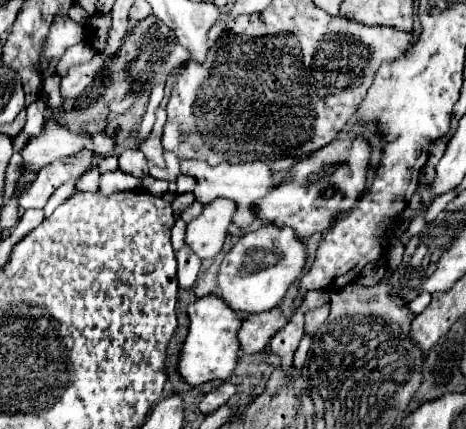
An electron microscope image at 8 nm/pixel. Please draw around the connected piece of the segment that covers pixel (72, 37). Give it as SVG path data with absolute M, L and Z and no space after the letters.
M56 16L52 28L50 28L50 34L46 38L46 48L42 50L42 62L40 62L40 68L42 68L42 74L44 78L50 76L56 68L56 62L62 58L62 54L66 52L68 46L74 46L74 44L80 44L86 40L86 28L70 18L64 18L64 16Z

